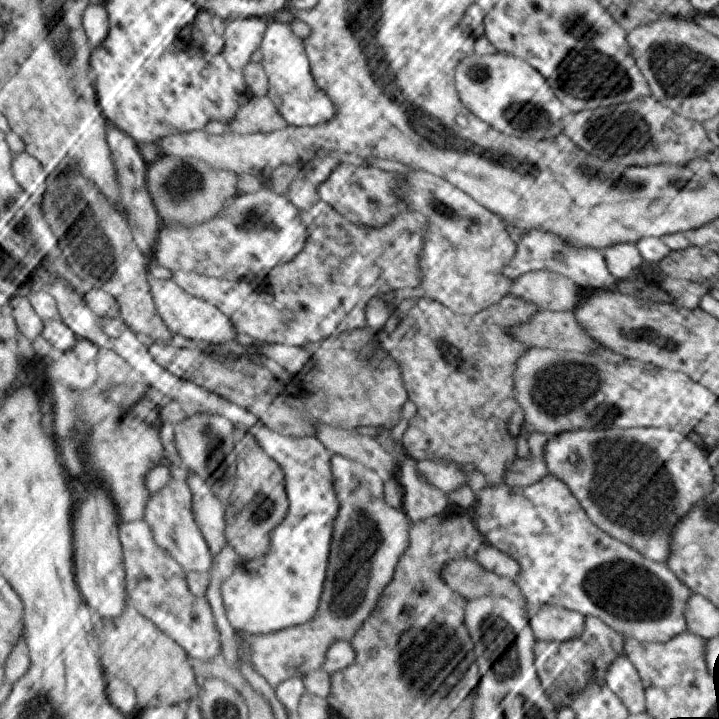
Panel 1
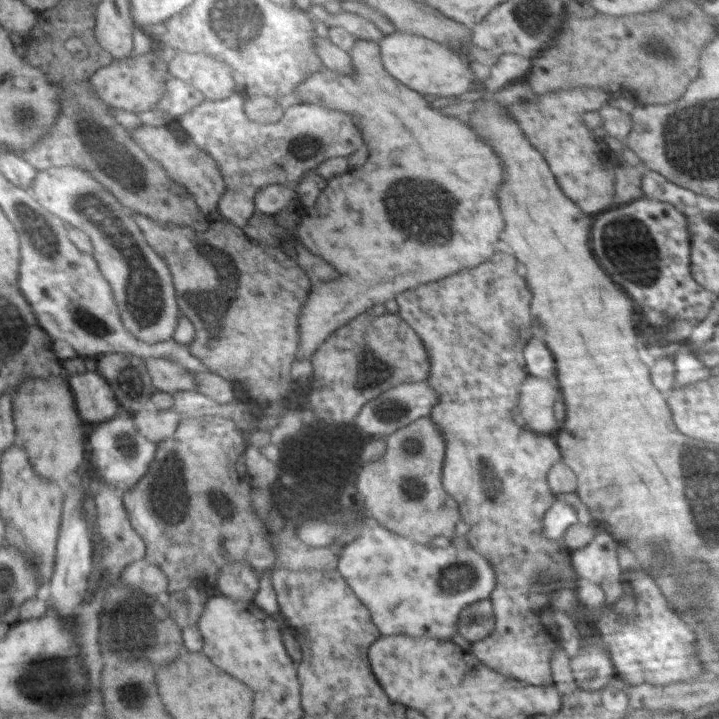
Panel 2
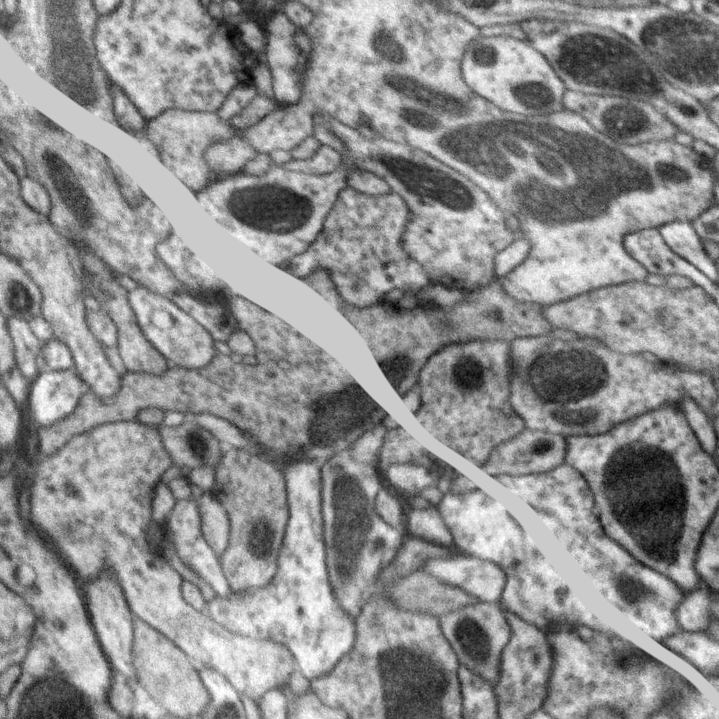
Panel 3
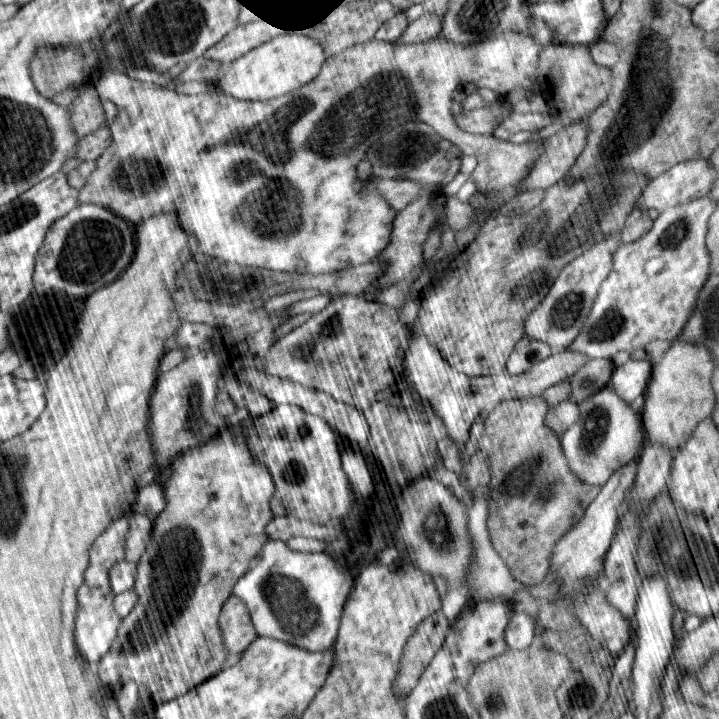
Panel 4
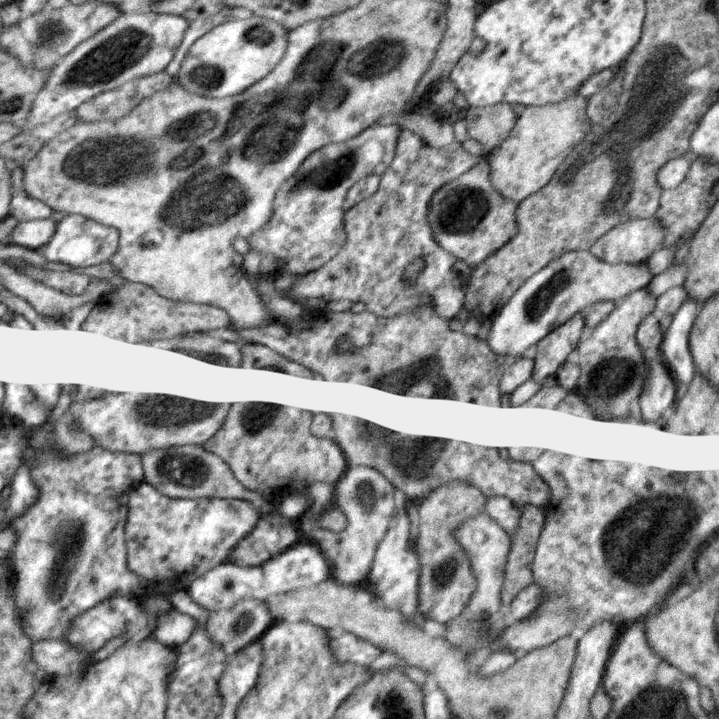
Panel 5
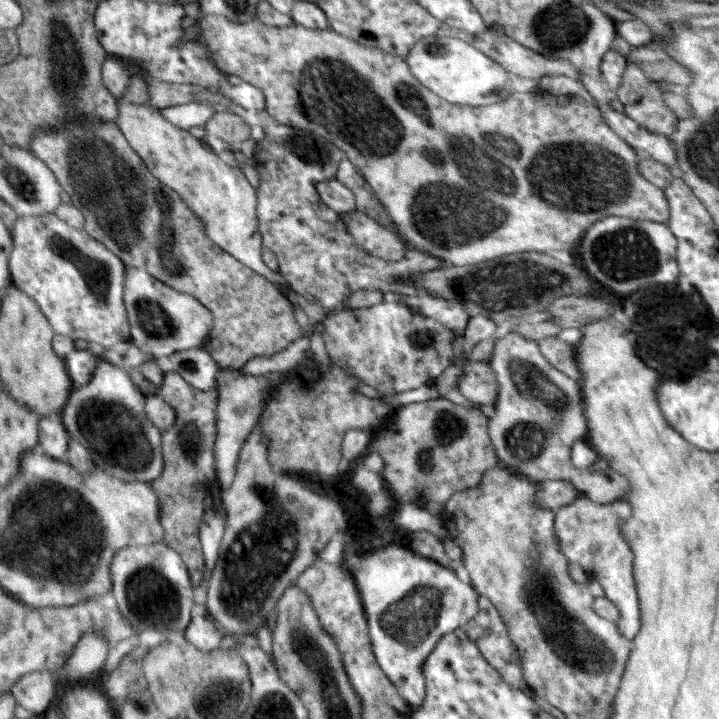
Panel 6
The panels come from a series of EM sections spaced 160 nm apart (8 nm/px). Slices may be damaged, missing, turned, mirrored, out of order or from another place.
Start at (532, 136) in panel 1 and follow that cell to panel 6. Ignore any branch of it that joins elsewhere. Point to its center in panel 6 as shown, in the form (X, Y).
(451, 69)

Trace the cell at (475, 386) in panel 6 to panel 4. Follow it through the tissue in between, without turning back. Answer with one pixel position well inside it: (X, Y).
(347, 421)

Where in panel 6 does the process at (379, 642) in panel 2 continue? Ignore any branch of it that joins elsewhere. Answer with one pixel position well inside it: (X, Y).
(470, 716)

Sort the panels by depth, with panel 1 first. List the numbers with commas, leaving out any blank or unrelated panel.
1, 3, 5, 6, 4, 2

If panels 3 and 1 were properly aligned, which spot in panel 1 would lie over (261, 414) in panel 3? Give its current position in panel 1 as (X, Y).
(268, 407)

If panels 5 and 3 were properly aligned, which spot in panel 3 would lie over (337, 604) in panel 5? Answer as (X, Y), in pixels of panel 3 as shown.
(366, 601)

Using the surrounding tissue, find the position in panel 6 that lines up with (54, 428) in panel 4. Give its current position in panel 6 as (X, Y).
(664, 428)

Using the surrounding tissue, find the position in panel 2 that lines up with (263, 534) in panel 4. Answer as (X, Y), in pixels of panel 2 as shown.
(455, 534)

